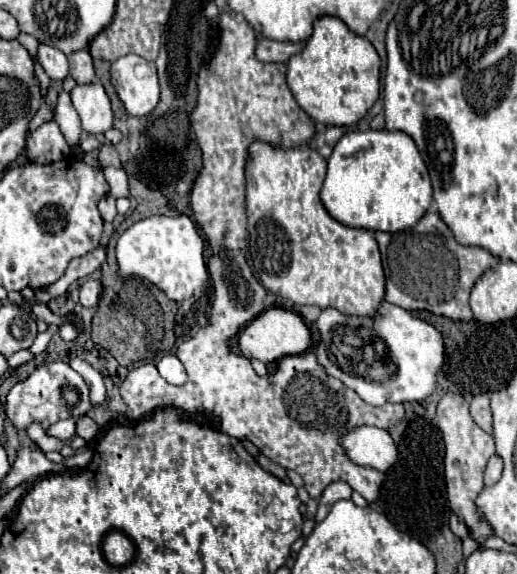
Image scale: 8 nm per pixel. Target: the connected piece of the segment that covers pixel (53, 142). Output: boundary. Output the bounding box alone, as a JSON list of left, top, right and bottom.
[27,121,71,163]

